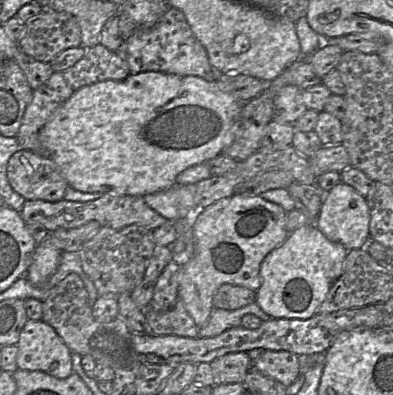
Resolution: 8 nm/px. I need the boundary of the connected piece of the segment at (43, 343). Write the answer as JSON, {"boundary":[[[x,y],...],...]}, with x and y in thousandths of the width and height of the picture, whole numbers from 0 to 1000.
{"boundary":[[[74,808],[41,873],[48,934],[109,939],[150,959],[183,949],[183,891],[117,815]]]}

